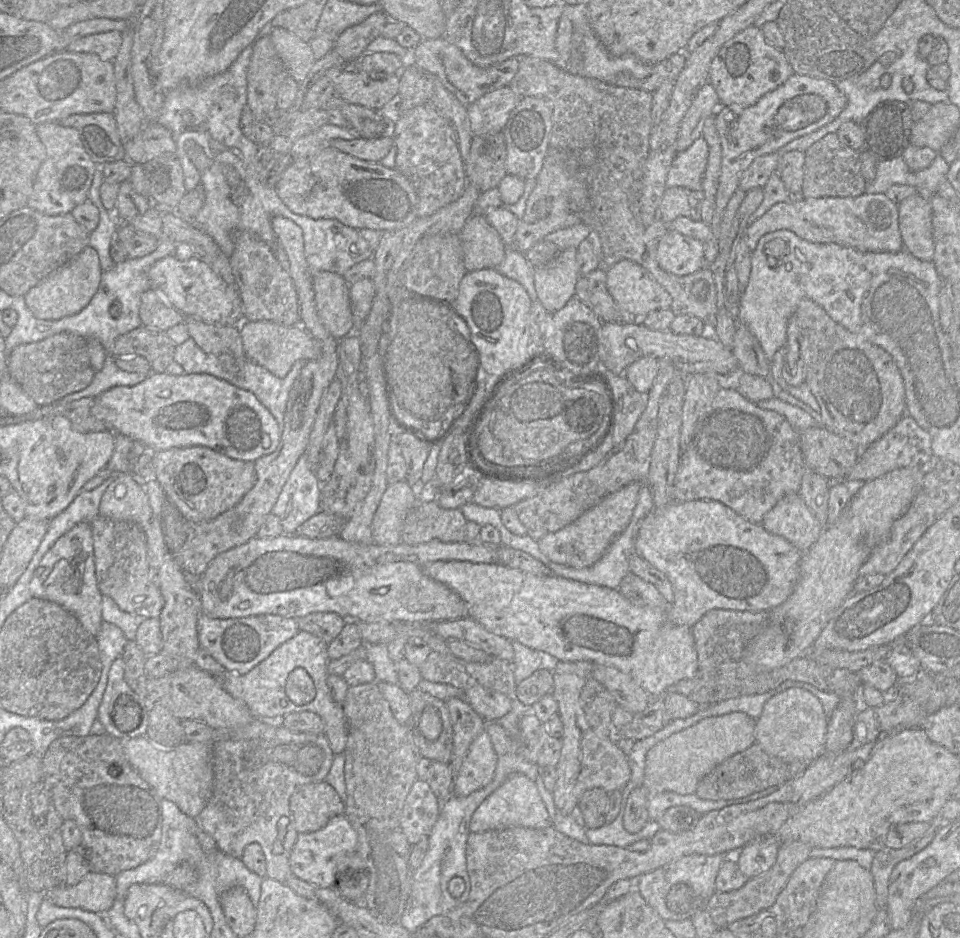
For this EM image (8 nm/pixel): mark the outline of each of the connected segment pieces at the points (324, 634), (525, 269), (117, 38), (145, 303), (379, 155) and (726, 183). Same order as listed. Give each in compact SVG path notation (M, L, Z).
M314 612L297 619L299 630L316 635L326 643L339 635L347 621L334 612Z
M512 246L507 247L504 260L494 269L519 282L526 289L532 302L538 301L535 288L535 267L529 263L524 253Z
M111 30L78 38L71 42L66 50L95 53L102 59L113 61L120 49L121 43L121 33L117 30Z
M150 288L141 296L139 317L143 326L166 332L181 323L185 316Z
M381 136L375 139L333 139L327 143L329 147L372 162L380 162L385 158L393 144L393 139L389 136Z
M794 73L782 85L762 96L755 104L747 107L719 106L715 113L715 126L720 138L722 149L722 166L715 197L715 212L709 226L714 231L714 237L705 242L705 265L711 265L718 253L720 222L723 213L734 192L739 188L740 179L745 170L759 156L778 152L794 139L810 134L833 121L846 107L847 97L837 88L836 84L824 79L813 78Z

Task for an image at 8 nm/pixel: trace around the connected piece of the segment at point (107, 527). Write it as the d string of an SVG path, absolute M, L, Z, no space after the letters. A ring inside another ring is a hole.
M100 515L91 525L97 584L102 595L112 598L125 612L141 615L145 618L159 617L165 601L149 566L145 530L133 522L115 521Z

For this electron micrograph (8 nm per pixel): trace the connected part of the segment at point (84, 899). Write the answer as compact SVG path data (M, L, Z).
M90 871L74 886L61 885L44 892L45 898L60 907L82 908L106 913L116 897L115 876Z

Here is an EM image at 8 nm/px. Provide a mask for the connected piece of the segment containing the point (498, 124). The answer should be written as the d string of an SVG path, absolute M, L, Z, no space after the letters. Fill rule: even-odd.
M508 86L486 93L466 107L472 135L503 130L520 97Z

